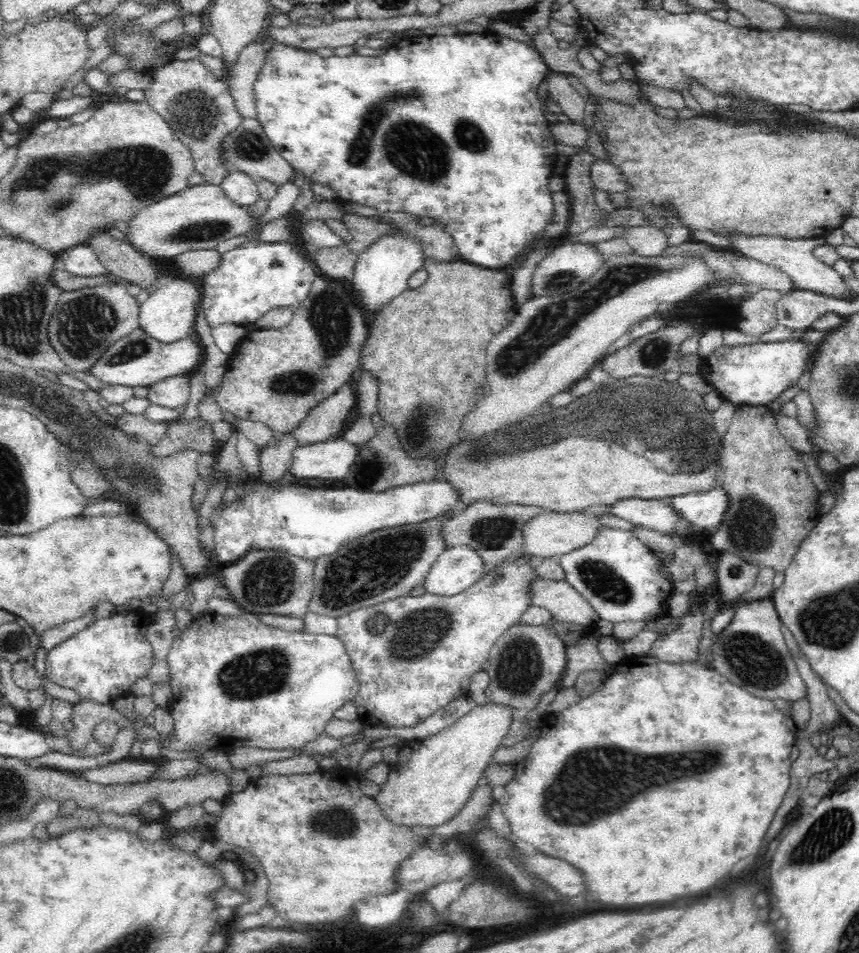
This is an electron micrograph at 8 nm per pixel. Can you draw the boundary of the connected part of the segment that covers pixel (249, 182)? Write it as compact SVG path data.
M230 170L222 178L220 185L225 195L238 206L251 209L252 205L261 198L256 179L242 171Z

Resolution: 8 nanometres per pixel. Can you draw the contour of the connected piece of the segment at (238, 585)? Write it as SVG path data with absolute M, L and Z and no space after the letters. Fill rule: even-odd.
M256 549L222 567L221 585L244 611L304 617L309 612L307 606L313 594L314 568L316 561L300 558L284 549Z

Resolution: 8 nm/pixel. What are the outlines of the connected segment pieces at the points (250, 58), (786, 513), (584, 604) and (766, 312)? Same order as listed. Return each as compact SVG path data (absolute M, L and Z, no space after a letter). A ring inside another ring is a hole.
M259 41L252 42L238 53L229 67L224 68L224 79L242 118L258 115L254 82L266 64L266 54L267 50Z
M739 405L732 424L722 437L721 447L720 468L723 470L724 478L720 485L730 493L732 504L722 524L714 529L710 542L719 552L732 551L750 563L758 563L760 568L769 567L774 572L782 572L792 562L797 548L800 548L800 544L822 515L818 511L818 499L815 498L816 488L804 463L798 459L797 452L787 444L776 427L776 418L769 405Z
M540 578L533 587L532 605L546 607L555 621L596 629L600 615L568 579Z
M760 289L749 294L739 306L736 329L758 338L774 329L778 325L774 303L782 295L780 289Z

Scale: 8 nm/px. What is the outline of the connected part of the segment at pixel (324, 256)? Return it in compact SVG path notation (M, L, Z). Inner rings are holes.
M342 242L339 245L318 247L314 261L324 275L351 282L358 257L350 250L348 243Z

